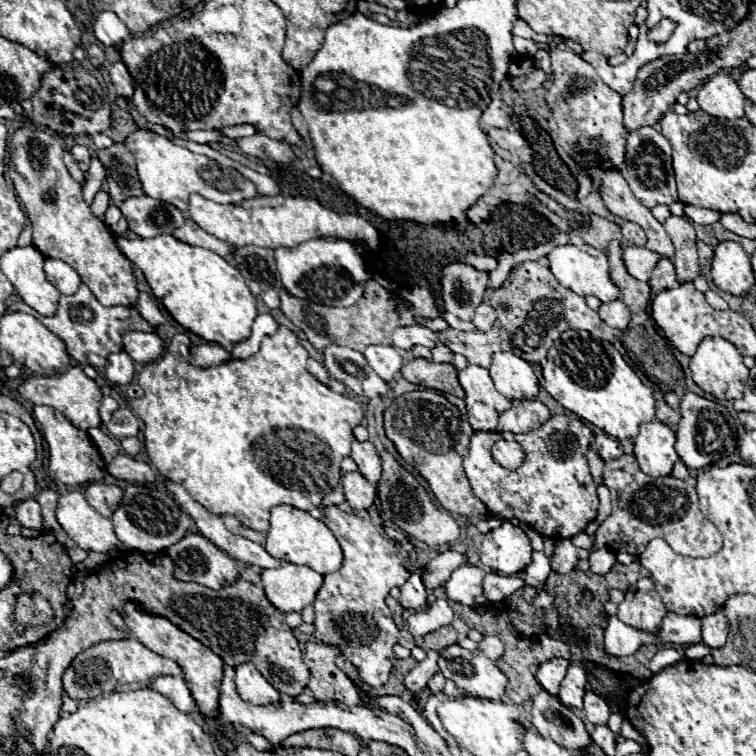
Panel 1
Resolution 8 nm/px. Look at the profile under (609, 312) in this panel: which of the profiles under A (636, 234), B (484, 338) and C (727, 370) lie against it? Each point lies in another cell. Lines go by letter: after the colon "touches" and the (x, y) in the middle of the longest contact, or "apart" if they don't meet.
A: apart
B: touches (604, 321)
C: apart

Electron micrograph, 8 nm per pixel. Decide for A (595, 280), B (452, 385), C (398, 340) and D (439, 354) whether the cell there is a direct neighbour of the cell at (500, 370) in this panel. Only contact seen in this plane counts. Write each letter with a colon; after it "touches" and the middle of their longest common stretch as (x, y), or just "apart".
A: apart
B: apart
C: apart
D: apart

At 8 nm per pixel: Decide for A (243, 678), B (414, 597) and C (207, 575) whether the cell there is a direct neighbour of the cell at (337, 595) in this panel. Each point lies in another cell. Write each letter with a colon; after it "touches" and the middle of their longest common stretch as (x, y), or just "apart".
A: apart
B: touches (406, 581)
C: apart

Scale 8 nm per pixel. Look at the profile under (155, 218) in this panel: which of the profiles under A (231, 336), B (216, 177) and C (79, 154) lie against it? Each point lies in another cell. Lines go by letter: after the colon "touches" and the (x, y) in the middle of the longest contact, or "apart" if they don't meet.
A: touches (154, 235)
B: touches (165, 202)
C: apart

